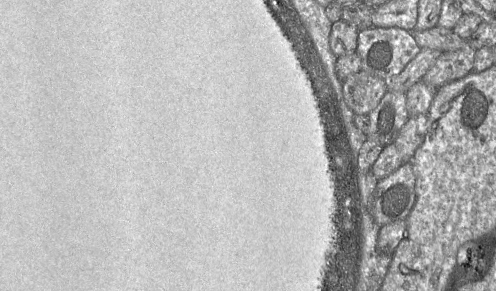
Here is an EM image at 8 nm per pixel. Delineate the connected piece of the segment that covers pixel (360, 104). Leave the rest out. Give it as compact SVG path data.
M366 70L348 76L343 81L343 96L356 115L369 115L388 91L388 81Z

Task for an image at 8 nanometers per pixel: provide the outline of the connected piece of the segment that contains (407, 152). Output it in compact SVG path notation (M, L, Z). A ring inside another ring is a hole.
M428 114L409 117L397 134L394 144L400 152L403 163L410 162L422 145L428 129Z

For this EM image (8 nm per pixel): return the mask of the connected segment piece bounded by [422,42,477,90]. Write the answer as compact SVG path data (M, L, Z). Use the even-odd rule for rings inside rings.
M468 42L461 49L441 53L422 81L438 90L447 83L465 77L473 72L476 50Z

